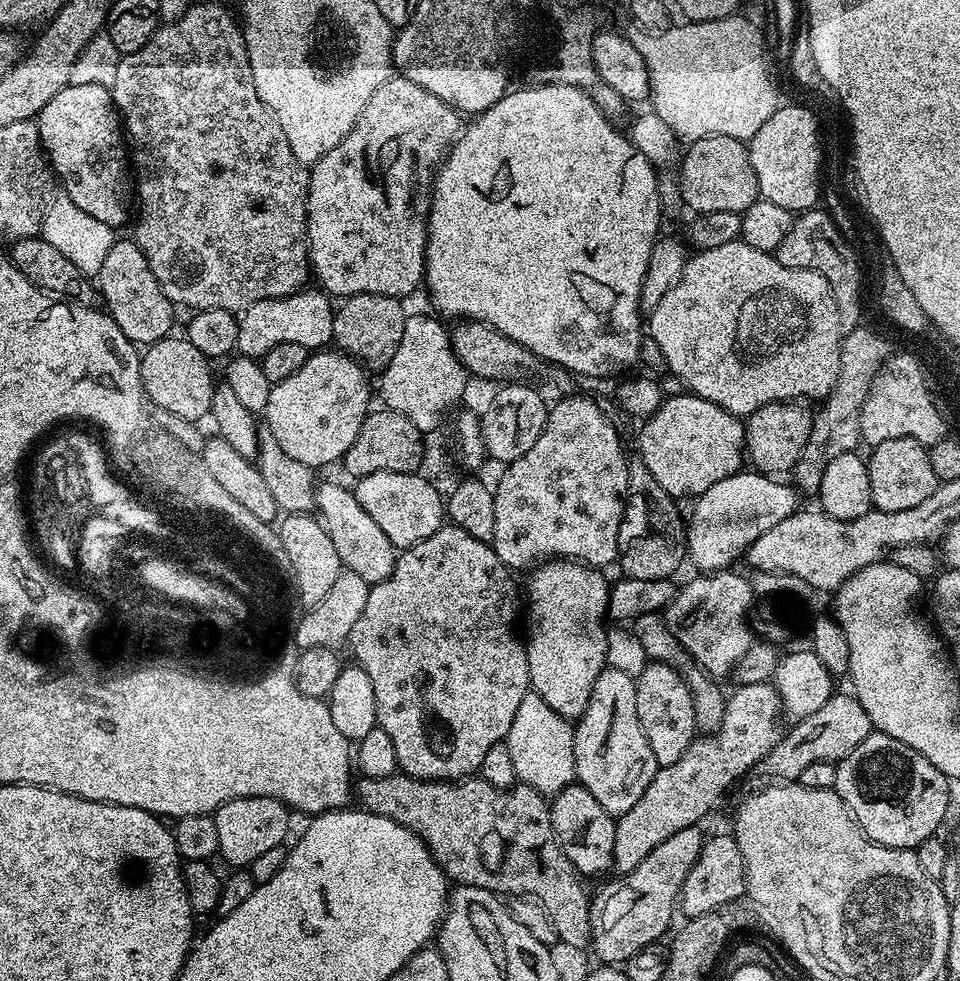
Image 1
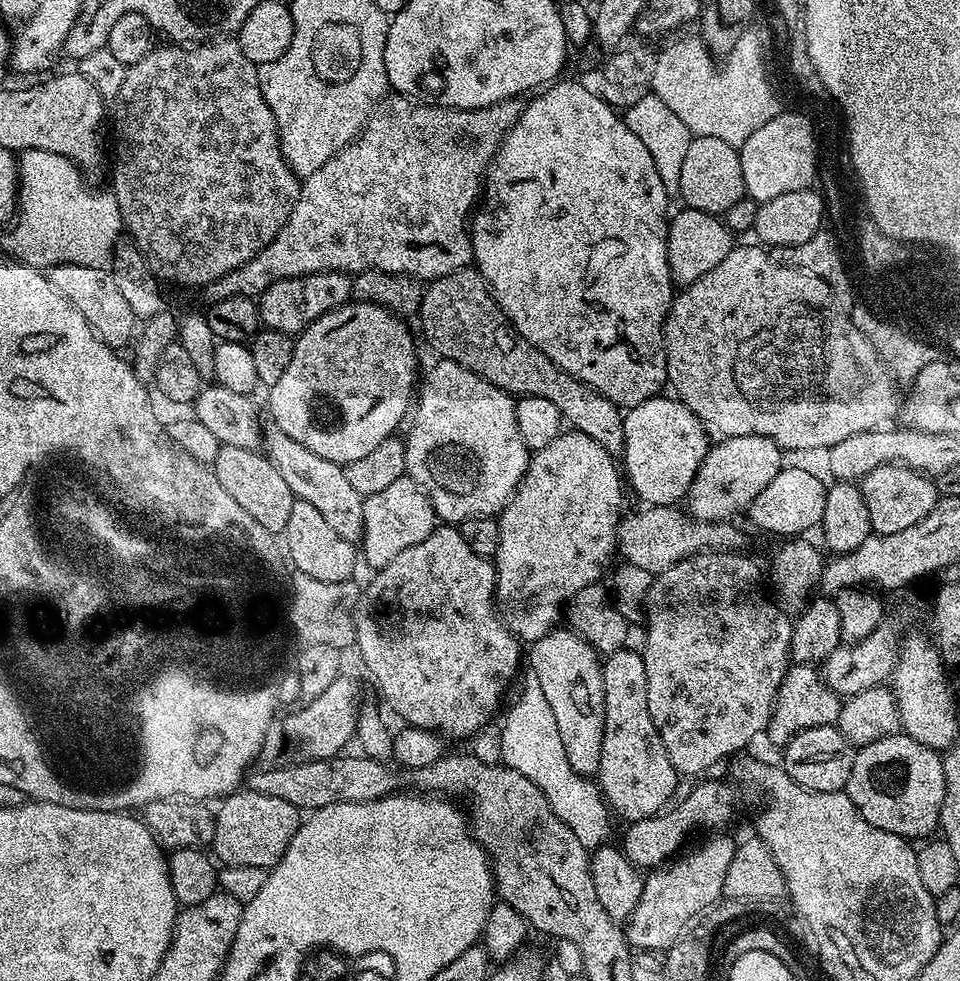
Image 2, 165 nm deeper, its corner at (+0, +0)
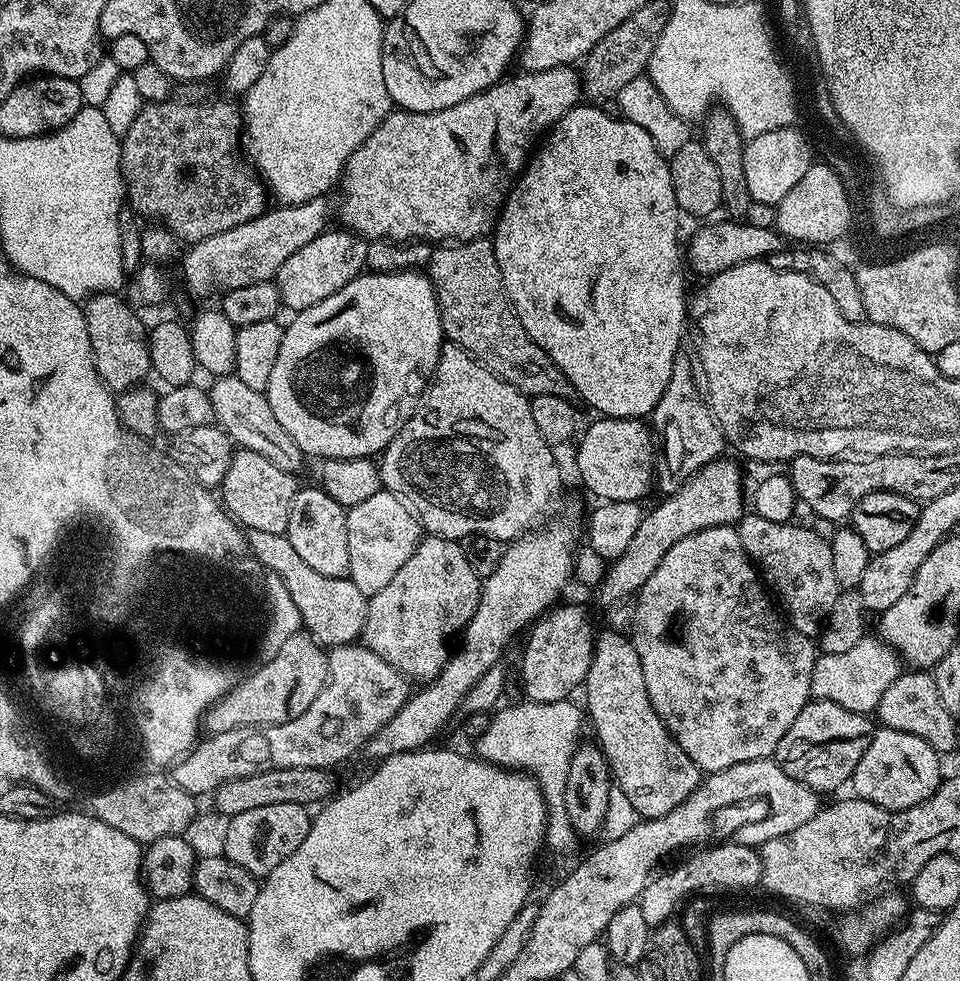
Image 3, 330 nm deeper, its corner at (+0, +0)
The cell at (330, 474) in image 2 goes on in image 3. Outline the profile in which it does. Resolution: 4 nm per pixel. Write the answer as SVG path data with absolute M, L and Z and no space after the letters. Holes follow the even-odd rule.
M235 374L217 376L211 383L212 388L209 387L207 393L216 415L215 423L224 429L233 445L254 450L254 454L262 454L262 458L270 458L270 462L274 462L274 466L282 466L282 470L299 473L299 468L306 463L304 451L293 442L290 434L286 434L286 430L282 430L278 418L274 418L267 395L246 386L246 382L239 380Z

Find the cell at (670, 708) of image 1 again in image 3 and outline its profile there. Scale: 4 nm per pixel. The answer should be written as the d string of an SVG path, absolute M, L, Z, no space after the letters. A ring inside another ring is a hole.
M731 524L710 526L674 542L634 600L636 617L630 639L642 662L646 694L678 746L704 774L726 770L738 762L769 759L786 730L794 726L794 718L810 703L810 678L818 648L813 637L799 633L778 611L760 572L743 549L737 529Z

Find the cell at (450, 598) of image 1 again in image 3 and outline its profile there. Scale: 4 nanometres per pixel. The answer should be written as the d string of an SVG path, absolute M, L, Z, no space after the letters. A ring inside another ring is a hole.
M425 535L393 580L368 597L362 643L409 681L432 680L448 661L448 643L463 633L478 610L481 587L482 577L470 566L463 543Z

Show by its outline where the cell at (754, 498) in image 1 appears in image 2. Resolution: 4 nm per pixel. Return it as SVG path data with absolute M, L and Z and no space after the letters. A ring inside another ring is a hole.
M785 466L780 469L779 474L758 494L753 502L746 509L746 516L752 519L752 524L756 528L761 528L764 532L773 532L778 538L796 538L801 534L808 534L811 528L815 529L822 518L822 510L826 506L826 484L823 484L812 472L807 472L804 468L791 468Z

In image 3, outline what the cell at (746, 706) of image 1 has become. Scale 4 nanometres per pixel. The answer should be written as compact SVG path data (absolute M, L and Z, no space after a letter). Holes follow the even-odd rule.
M865 634L852 649L842 654L825 652L817 655L814 674L810 678L810 690L817 700L829 700L851 712L872 714L882 700L882 694L890 690L901 671L900 655L875 635Z

